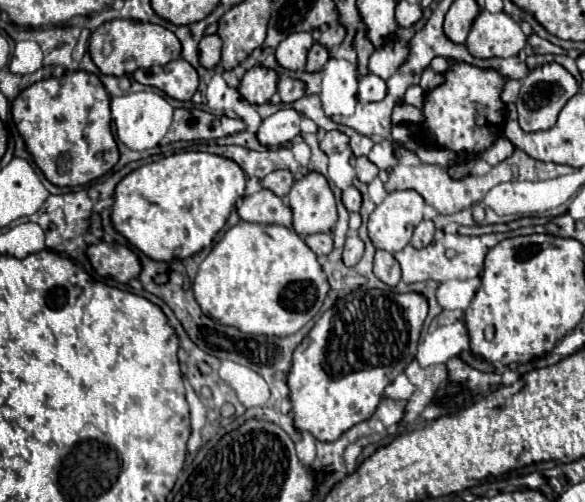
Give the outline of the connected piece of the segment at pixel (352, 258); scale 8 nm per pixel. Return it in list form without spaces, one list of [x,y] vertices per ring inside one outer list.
[[[350,236],[346,240],[346,246],[344,246],[344,264],[346,266],[358,264],[362,254],[364,254],[364,242],[358,236]]]

